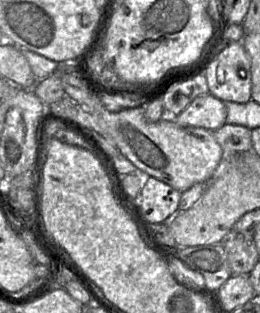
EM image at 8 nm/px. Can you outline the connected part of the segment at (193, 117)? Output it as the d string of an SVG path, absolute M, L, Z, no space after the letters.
M210 93L197 96L174 120L182 126L201 127L215 131L226 124L224 102Z

